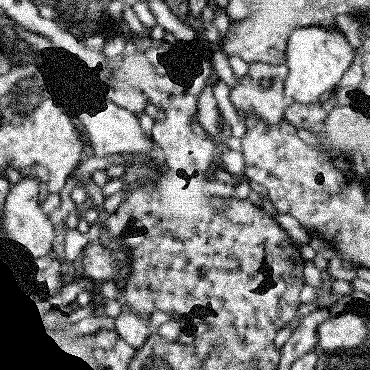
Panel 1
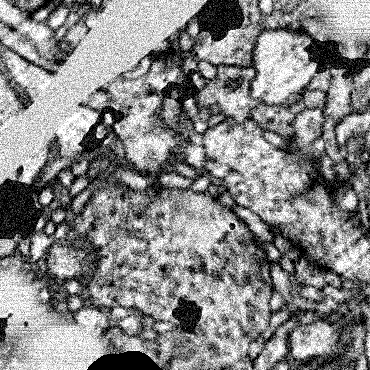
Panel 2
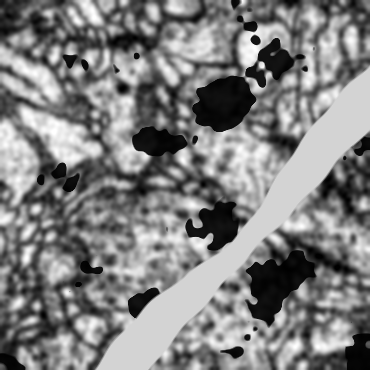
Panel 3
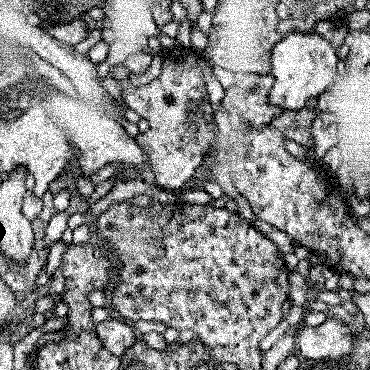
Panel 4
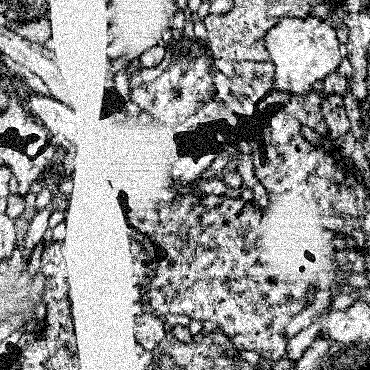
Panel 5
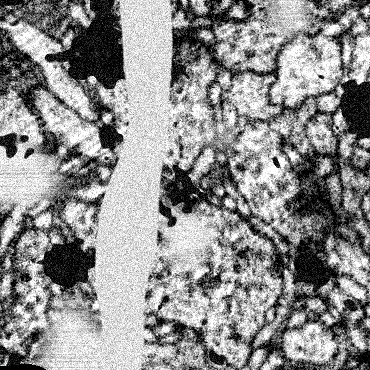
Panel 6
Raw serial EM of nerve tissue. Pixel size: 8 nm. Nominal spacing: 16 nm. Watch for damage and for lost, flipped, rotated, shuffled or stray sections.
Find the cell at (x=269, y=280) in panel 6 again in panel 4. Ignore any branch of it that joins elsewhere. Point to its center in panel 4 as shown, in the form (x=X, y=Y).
(x=200, y=268)

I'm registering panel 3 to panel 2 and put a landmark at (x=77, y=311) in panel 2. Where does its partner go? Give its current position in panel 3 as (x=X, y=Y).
(x=73, y=318)

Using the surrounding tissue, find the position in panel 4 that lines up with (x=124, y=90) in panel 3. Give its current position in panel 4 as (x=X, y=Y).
(x=170, y=102)

